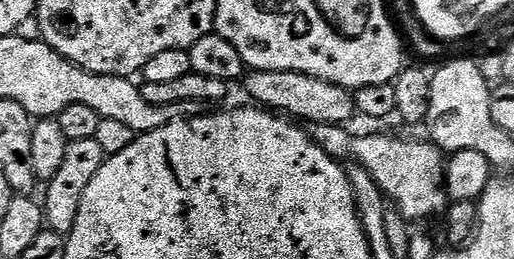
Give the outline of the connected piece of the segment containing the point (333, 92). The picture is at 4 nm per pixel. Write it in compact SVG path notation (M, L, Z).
M260 71L247 72L244 77L246 93L255 106L267 111L277 111L290 119L302 123L328 123L345 126L350 116L355 116L354 98L351 90L341 89L327 81L316 79L312 75L300 75L292 71Z

